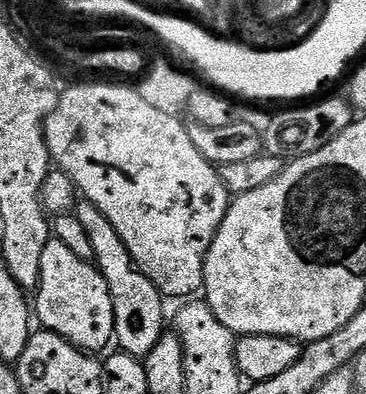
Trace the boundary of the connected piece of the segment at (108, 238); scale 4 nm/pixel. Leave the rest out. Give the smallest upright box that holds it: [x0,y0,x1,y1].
[74,201,166,360]

